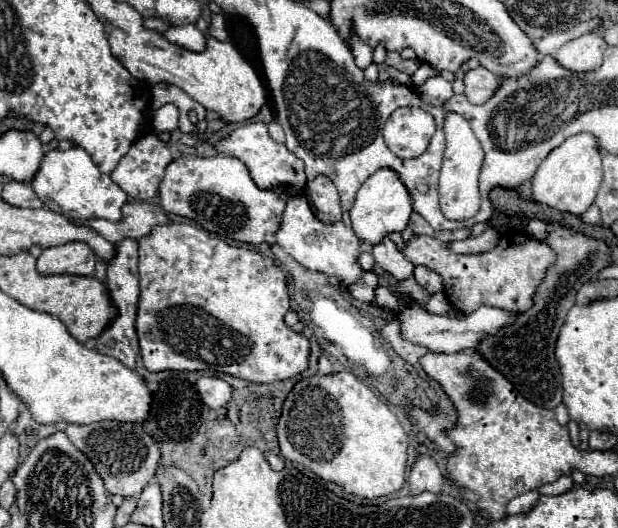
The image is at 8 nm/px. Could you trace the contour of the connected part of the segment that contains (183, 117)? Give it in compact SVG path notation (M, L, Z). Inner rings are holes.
M161 82L161 84L153 86L151 96L153 96L151 112L157 110L159 106L167 104L167 102L173 102L173 104L179 108L179 130L181 130L181 132L195 132L197 124L191 124L191 118L189 118L191 112L195 112L195 116L197 116L199 122L205 120L205 108L203 108L199 102L191 100L191 96L187 96L187 94L185 94L181 88L177 88L177 86L169 86L169 84Z

